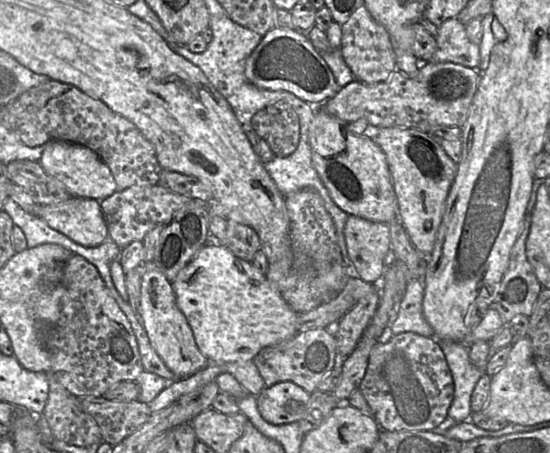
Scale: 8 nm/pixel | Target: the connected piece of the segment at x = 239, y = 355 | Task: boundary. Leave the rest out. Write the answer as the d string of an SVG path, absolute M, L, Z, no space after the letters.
M204 245L171 283L178 308L184 314L201 353L212 363L249 361L265 347L295 336L298 314L285 302L252 262L235 256L223 245Z

